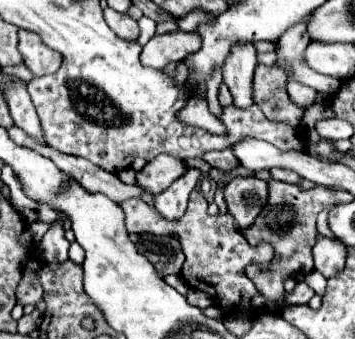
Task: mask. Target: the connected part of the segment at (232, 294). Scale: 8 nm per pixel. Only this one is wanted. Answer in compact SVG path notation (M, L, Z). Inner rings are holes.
M193 190L189 196L189 208L185 212L185 218L179 220L179 224L171 224L169 220L165 220L163 216L159 216L159 212L155 208L151 208L149 204L145 204L143 200L125 200L125 204L119 204L125 212L125 224L127 224L127 232L153 232L153 234L177 234L183 246L183 254L185 254L185 264L183 264L183 278L187 280L187 284L195 290L203 290L207 294L211 294L211 298L215 300L215 304L237 304L237 310L271 310L271 312L279 312L281 306L287 304L307 304L309 298L315 295L313 288L307 282L300 281L295 284L295 288L291 292L283 294L283 300L279 302L267 302L261 298L261 294L257 294L253 290L251 280L245 276L245 266L249 262L263 262L269 264L273 252L271 246L261 244L259 248L251 248L243 236L243 232L239 228L235 228L235 220L233 216L221 214L221 216L211 216L207 212L207 200L203 198L203 194L199 190Z

